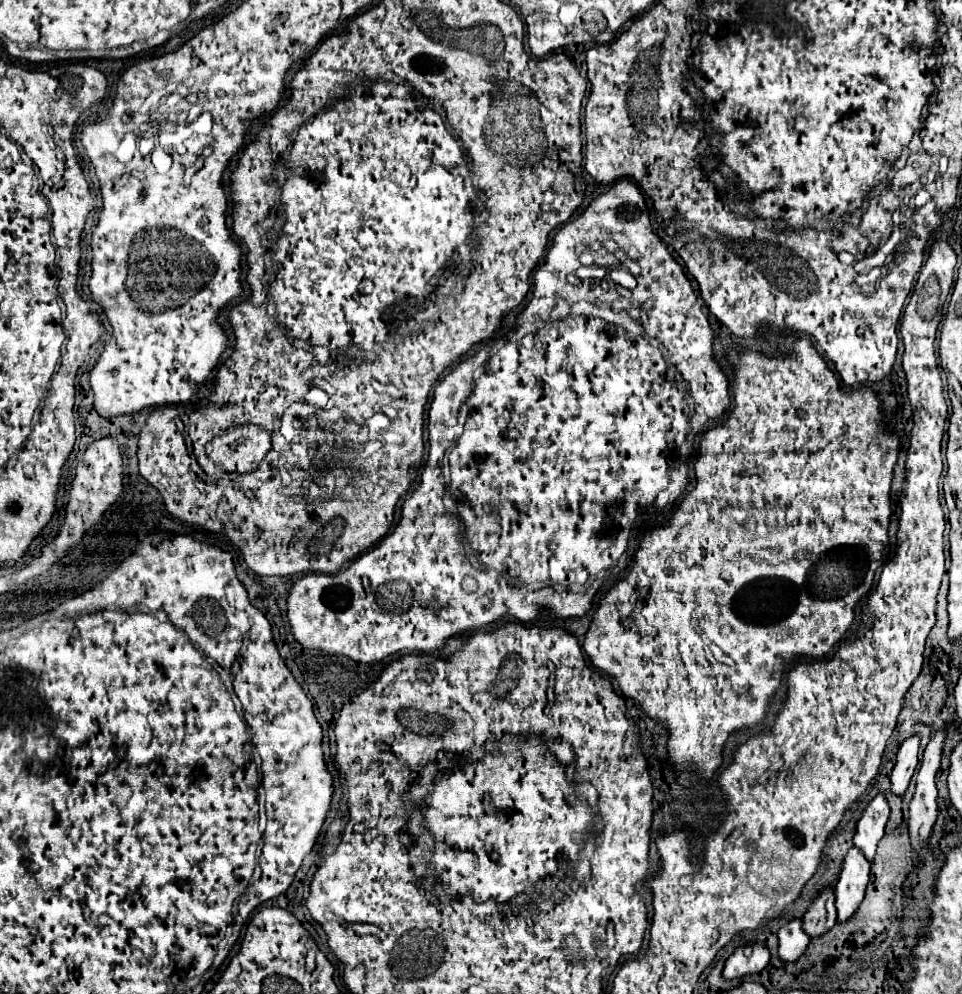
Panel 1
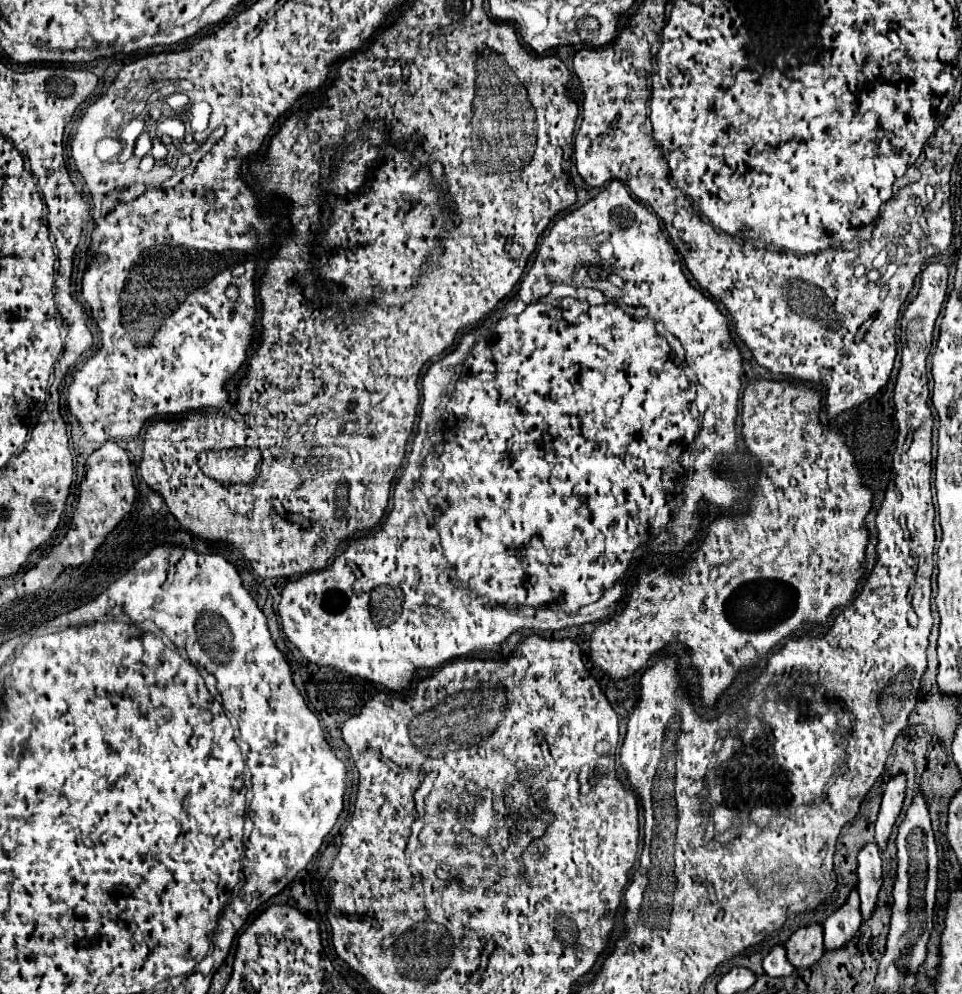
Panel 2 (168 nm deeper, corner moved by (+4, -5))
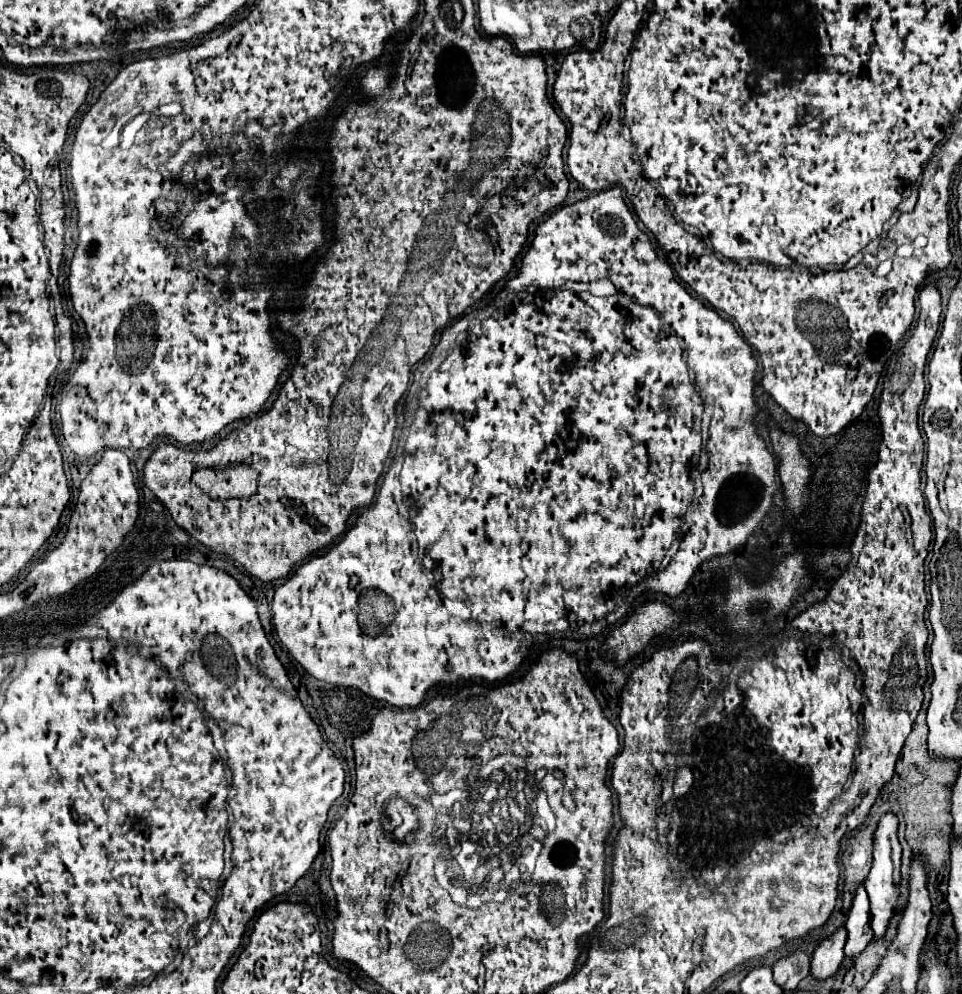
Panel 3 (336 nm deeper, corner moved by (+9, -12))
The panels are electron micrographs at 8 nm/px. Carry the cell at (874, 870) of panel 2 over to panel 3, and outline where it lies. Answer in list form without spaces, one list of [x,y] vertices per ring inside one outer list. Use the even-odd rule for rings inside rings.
[[[863,884],[857,886],[845,926],[849,932],[845,944],[845,956],[855,956],[873,940],[873,930],[869,928],[869,896]]]

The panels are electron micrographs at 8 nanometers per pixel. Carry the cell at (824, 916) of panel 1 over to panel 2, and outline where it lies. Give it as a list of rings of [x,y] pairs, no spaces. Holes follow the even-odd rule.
[[[814,923],[808,927],[798,929],[788,941],[786,941],[786,959],[796,969],[810,969],[816,965],[824,953],[822,945],[822,925]]]

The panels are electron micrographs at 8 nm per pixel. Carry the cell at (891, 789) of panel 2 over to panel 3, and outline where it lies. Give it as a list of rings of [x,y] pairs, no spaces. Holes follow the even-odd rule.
[[[885,812],[879,820],[879,826],[873,834],[873,868],[869,876],[865,878],[865,890],[871,900],[871,928],[875,932],[875,938],[885,934],[887,922],[893,914],[893,908],[897,906],[899,896],[899,868],[901,868],[901,844],[897,840],[897,816],[895,812]]]

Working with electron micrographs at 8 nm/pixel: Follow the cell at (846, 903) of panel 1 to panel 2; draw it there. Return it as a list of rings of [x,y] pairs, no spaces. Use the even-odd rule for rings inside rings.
[[[852,891],[848,901],[824,923],[824,949],[826,951],[842,949],[850,939],[856,937],[860,923],[862,917],[858,909],[858,893]]]

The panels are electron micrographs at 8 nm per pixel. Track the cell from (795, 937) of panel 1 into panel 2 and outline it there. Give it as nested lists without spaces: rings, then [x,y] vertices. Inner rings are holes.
[[[776,945],[766,957],[764,957],[764,971],[768,977],[788,977],[792,975],[794,967],[786,961],[786,949],[782,945]]]

